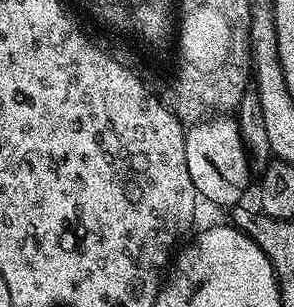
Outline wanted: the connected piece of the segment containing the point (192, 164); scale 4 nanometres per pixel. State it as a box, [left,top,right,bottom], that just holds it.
[185,115,252,204]

